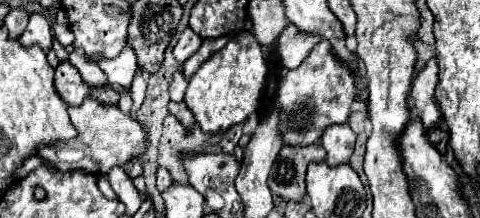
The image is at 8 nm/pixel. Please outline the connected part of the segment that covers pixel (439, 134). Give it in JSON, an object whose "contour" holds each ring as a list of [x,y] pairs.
{"contour":[[[432,128],[432,130],[428,130],[428,136],[430,136],[430,142],[432,142],[440,152],[446,148],[446,144],[448,144],[448,132],[446,132],[444,128]]]}

